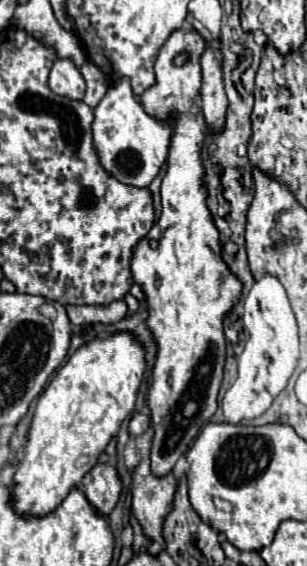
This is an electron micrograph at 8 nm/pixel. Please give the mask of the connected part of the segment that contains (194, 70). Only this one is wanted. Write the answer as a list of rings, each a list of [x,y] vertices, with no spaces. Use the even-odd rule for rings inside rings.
[[[177,28],[161,46],[155,62],[155,86],[141,96],[145,112],[161,122],[171,122],[171,144],[167,156],[167,172],[161,184],[163,210],[147,238],[135,246],[131,260],[133,280],[147,292],[147,328],[157,344],[153,366],[153,382],[149,388],[149,410],[155,426],[151,448],[153,474],[173,470],[179,456],[185,454],[189,442],[205,420],[217,410],[217,392],[225,366],[225,334],[223,320],[241,298],[243,284],[221,258],[221,238],[213,214],[207,206],[209,188],[205,184],[205,168],[201,150],[205,144],[205,120],[191,114],[201,90],[201,56],[207,44],[195,28]],[[187,54],[183,66],[175,66],[173,58]]]

